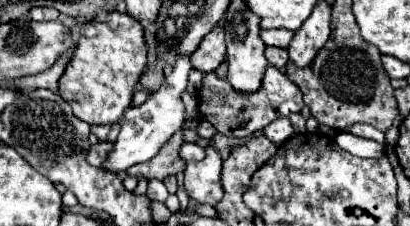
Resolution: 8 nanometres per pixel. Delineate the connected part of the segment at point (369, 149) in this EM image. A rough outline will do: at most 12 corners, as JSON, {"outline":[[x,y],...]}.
{"outline":[[337,133],[337,145],[355,157],[385,157],[385,145]]}

